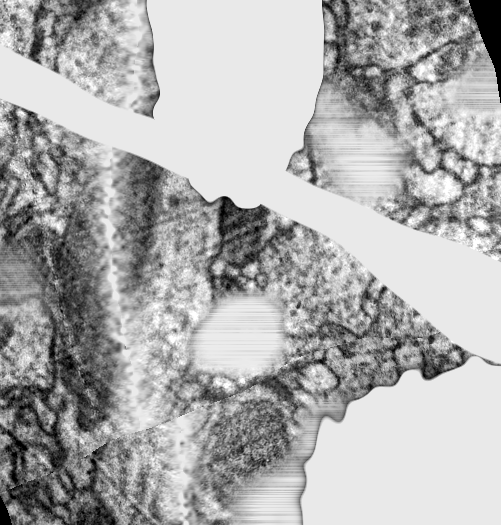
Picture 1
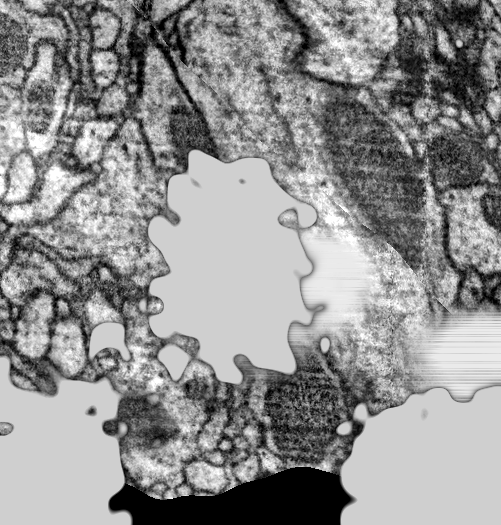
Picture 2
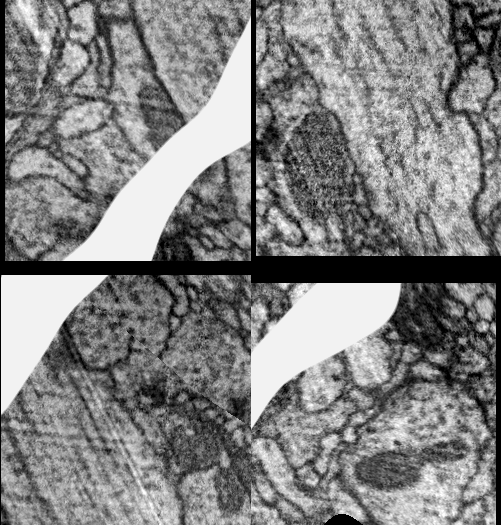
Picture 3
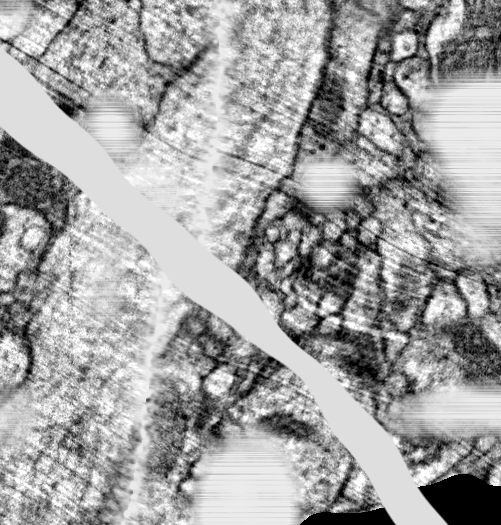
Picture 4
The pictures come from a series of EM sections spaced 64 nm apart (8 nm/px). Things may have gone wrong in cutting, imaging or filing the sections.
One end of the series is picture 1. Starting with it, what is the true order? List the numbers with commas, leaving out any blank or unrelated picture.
1, 2, 3, 4

